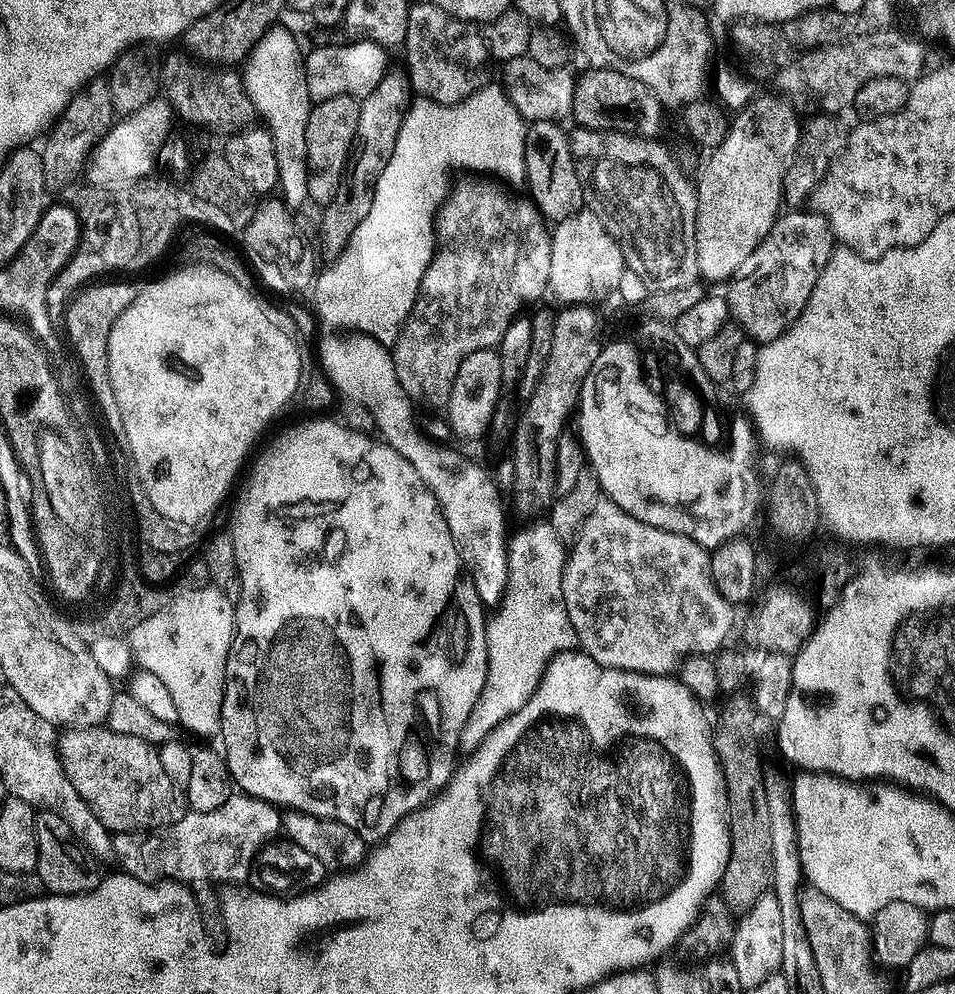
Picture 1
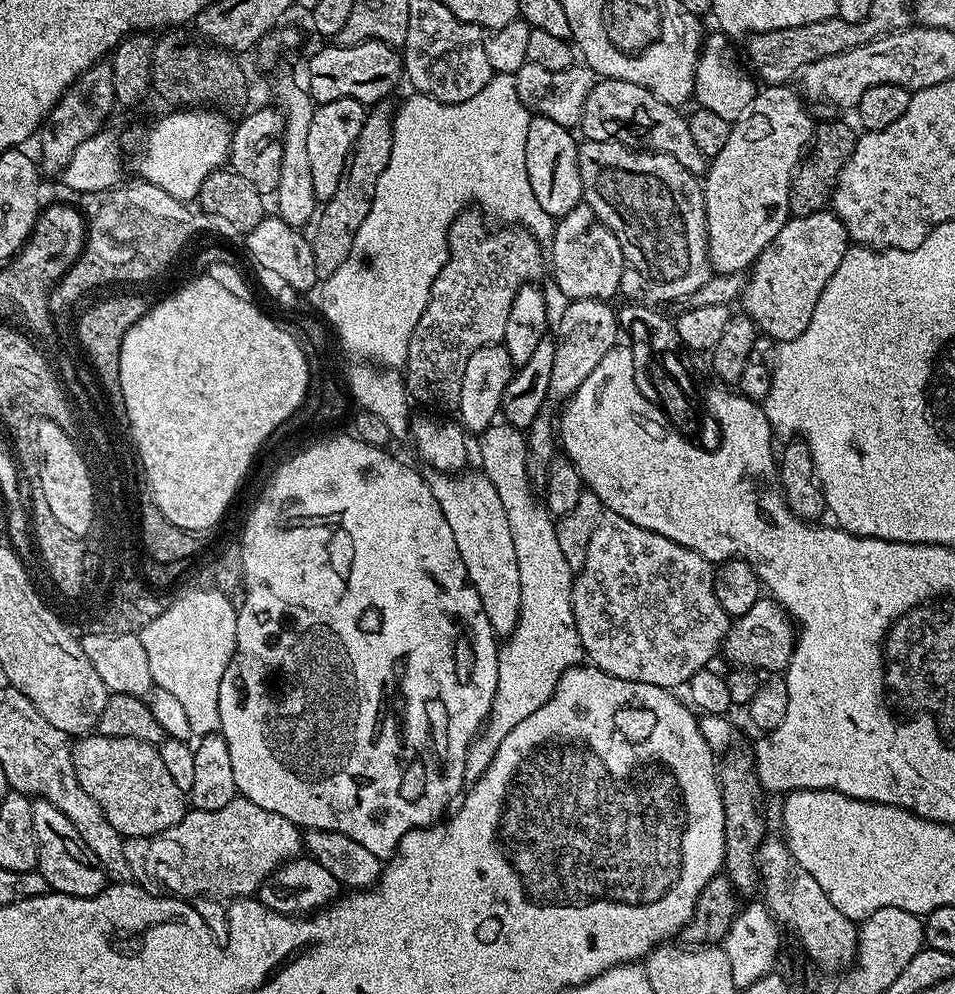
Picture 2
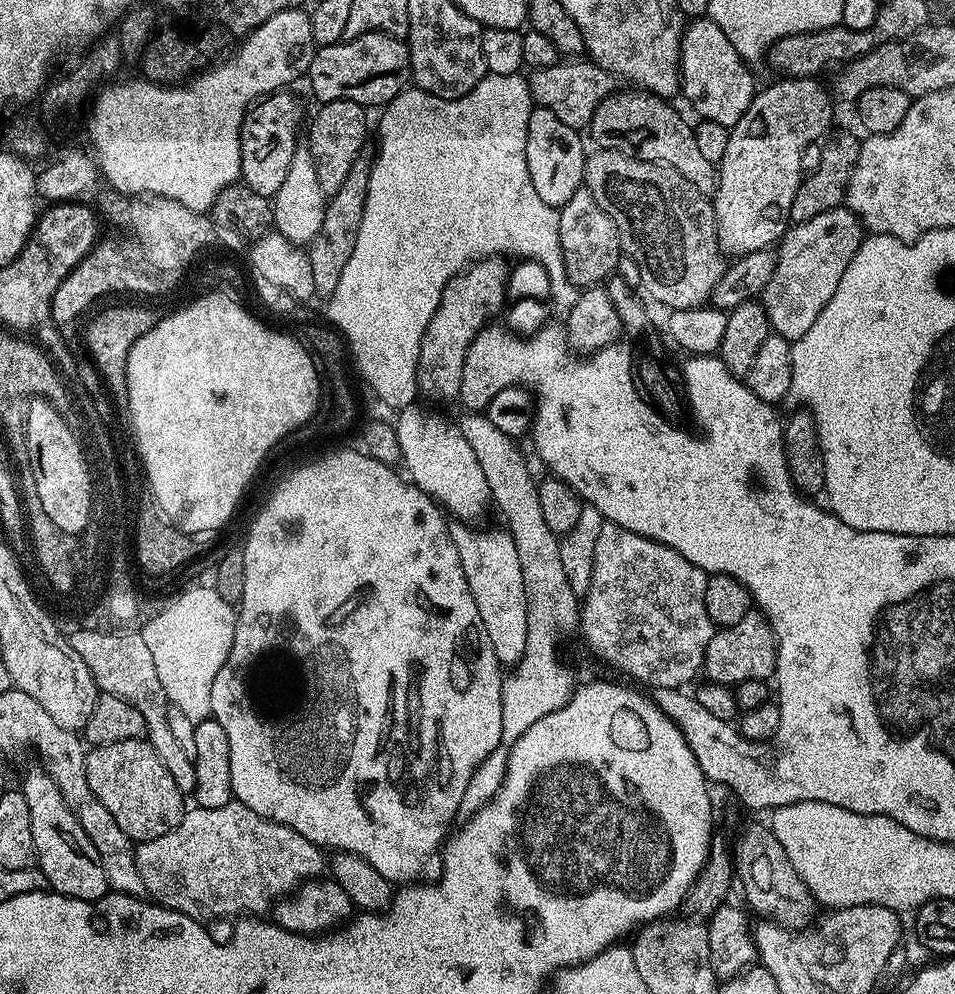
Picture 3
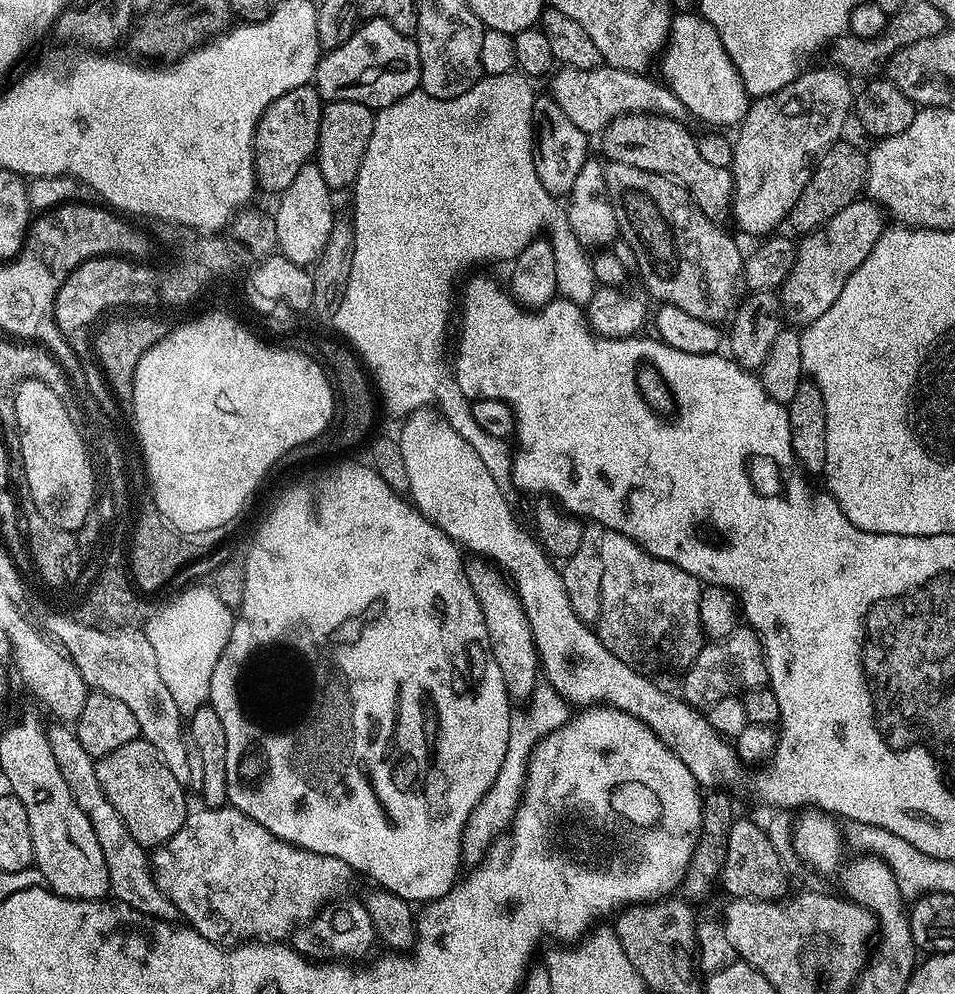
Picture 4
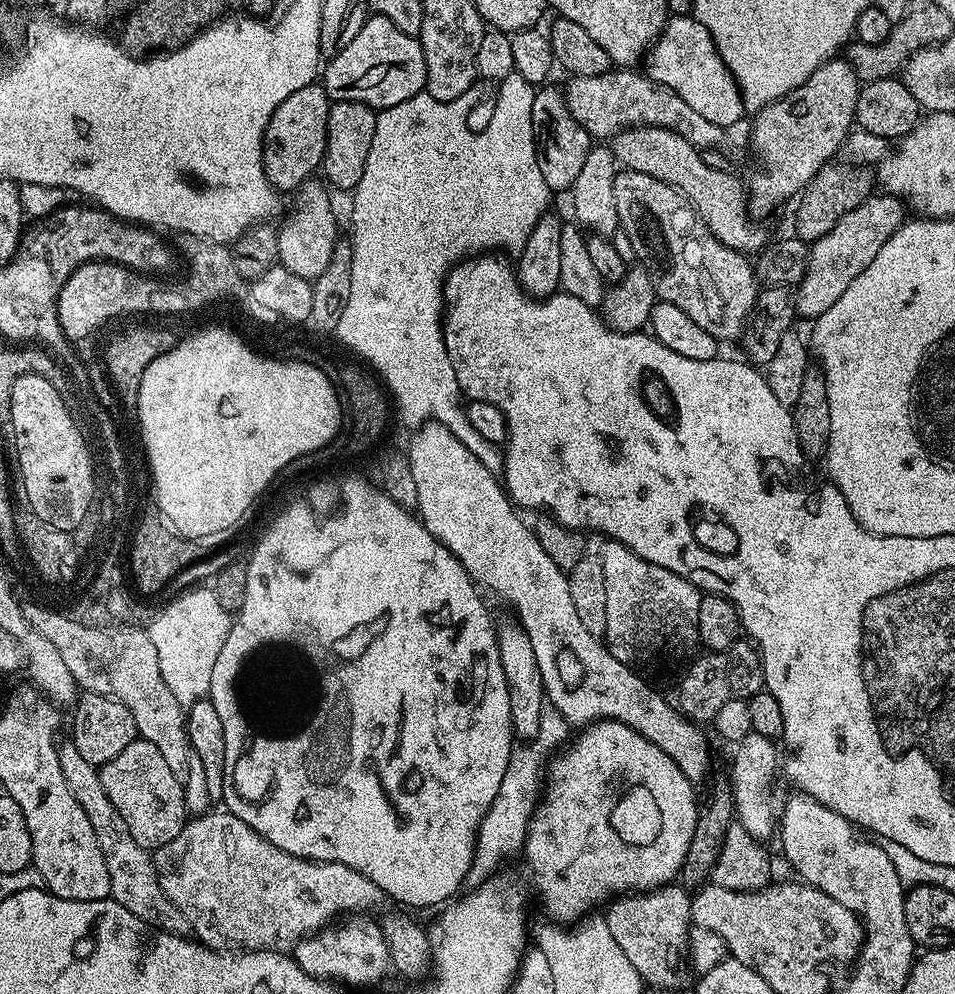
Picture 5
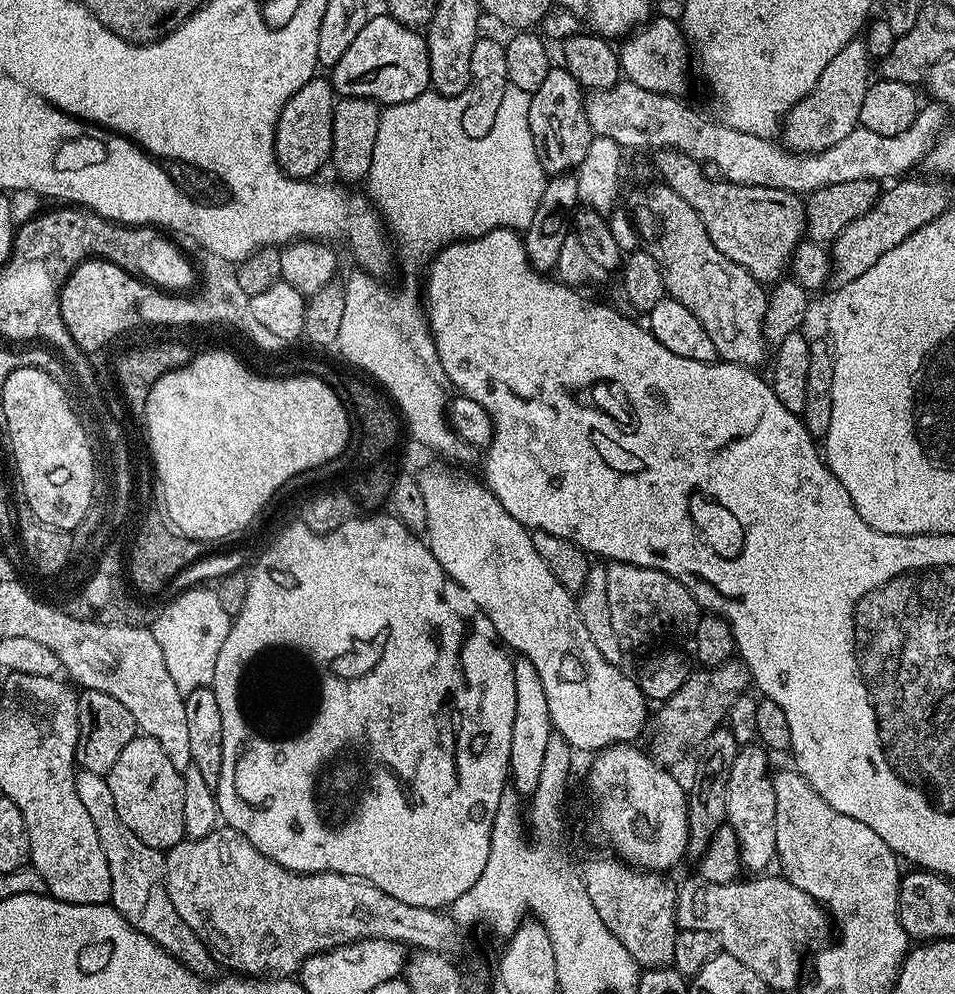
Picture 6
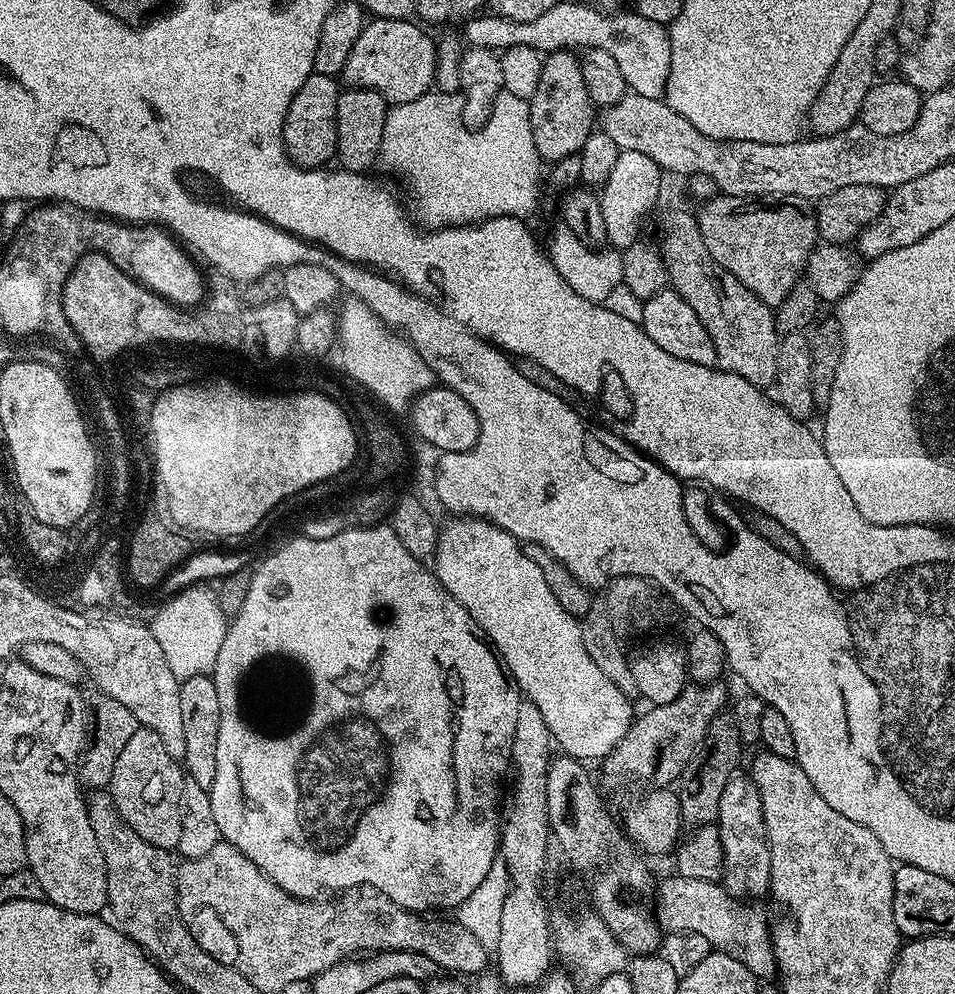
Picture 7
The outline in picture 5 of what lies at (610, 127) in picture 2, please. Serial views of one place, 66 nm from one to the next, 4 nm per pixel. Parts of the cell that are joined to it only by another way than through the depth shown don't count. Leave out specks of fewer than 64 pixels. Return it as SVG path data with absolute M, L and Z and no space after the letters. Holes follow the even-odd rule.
M629 126L611 137L610 147L616 156L617 165L630 172L650 174L671 188L677 188L685 200L696 209L702 222L718 238L735 252L756 254L765 247L764 232L759 228L748 209L746 184L732 170L716 170L706 166L701 149L696 148L682 134L658 126Z

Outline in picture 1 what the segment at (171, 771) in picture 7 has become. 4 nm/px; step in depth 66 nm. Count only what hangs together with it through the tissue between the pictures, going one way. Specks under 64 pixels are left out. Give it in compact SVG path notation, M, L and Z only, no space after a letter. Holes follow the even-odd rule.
M106 726L98 728L70 728L58 736L60 761L70 778L70 786L78 790L88 803L92 813L106 826L109 832L142 832L173 824L184 817L185 809L178 797L178 789L170 782L166 770L162 770L160 753L153 745L142 742L142 738L130 738L130 734L118 734Z

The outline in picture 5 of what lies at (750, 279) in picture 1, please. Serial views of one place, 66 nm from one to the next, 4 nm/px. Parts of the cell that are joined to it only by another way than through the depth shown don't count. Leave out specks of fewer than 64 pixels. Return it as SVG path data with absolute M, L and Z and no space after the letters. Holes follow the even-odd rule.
M873 194L863 200L850 214L842 214L838 222L834 222L834 230L830 234L822 234L822 238L811 241L808 250L808 264L805 274L794 292L794 312L797 317L815 318L826 314L842 293L870 262L878 255L878 250L886 246L888 239L906 222L906 208L901 201L887 194Z

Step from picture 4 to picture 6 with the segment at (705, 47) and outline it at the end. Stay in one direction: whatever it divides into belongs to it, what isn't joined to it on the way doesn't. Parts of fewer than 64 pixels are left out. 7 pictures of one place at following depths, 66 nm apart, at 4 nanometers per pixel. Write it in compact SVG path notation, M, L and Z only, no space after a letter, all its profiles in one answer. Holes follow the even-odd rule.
M657 15L637 28L619 45L618 55L622 76L627 83L642 86L642 90L680 94L688 84L690 41L677 21Z

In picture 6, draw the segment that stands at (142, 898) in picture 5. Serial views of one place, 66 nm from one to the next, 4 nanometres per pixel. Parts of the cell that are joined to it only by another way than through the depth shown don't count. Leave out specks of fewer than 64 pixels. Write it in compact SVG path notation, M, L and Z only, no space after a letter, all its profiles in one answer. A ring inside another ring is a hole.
M77 771L76 789L78 798L82 798L82 806L86 806L86 814L90 814L90 822L94 822L94 830L98 830L98 842L102 842L106 866L110 866L112 907L122 914L122 918L126 918L126 922L130 922L130 926L134 926L134 930L146 934L146 938L162 946L162 950L185 964L194 975L215 977L218 965L208 945L198 939L182 918L178 918L178 910L174 910L174 902L170 902L164 881L165 853L154 846L146 846L146 842L142 842L134 830L127 828L122 818L118 818L107 776Z

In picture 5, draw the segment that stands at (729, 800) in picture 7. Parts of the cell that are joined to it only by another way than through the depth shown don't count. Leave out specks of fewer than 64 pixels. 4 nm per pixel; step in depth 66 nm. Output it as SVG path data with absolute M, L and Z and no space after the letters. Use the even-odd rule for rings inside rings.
M752 731L733 749L729 785L732 790L733 811L737 823L759 840L767 840L776 830L776 809L772 806L772 782L780 766L780 752L775 741Z

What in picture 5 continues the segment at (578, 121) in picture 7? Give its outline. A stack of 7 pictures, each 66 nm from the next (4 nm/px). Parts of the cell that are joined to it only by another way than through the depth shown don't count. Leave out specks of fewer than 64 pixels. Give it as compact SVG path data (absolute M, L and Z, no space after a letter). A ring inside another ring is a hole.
M544 86L537 91L532 111L532 129L536 135L536 161L538 170L542 170L542 178L546 178L546 186L553 192L571 189L572 183L582 170L582 162L586 162L586 154L594 146L593 137L570 114L568 103L564 101L564 93L558 87Z

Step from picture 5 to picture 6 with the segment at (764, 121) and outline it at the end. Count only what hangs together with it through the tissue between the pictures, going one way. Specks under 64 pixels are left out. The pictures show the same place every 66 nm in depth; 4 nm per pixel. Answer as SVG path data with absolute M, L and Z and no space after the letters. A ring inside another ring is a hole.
M863 39L851 40L838 54L838 58L833 58L830 66L822 70L822 78L785 115L782 121L783 147L797 153L823 152L825 148L834 146L834 142L842 142L850 130L854 130L860 123L862 114L862 101L866 98L866 90L870 83L868 77L868 64L870 57L864 45Z

